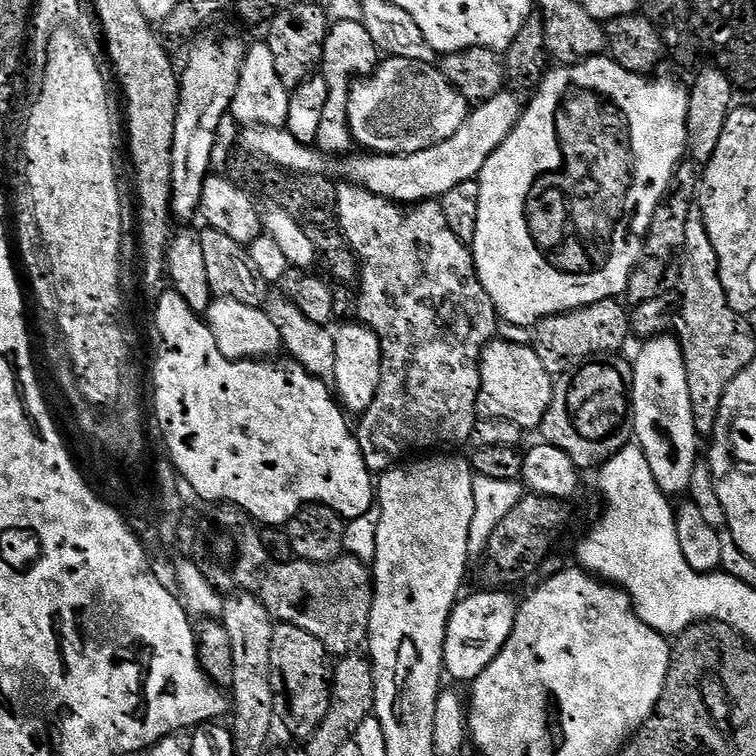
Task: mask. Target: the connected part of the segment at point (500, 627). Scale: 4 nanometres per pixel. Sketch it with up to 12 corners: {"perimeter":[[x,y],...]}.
{"perimeter":[[511,591],[461,599],[448,619],[444,672],[477,680],[514,630]]}

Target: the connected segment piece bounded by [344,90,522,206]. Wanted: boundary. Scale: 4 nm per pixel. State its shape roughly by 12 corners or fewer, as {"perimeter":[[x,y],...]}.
{"perimeter":[[511,90],[446,142],[349,155],[351,183],[404,206],[475,180],[520,120]]}

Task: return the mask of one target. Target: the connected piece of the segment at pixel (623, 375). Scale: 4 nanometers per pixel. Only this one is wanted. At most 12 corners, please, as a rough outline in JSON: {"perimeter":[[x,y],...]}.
{"perimeter":[[593,356],[568,372],[582,442],[633,439],[632,364]]}

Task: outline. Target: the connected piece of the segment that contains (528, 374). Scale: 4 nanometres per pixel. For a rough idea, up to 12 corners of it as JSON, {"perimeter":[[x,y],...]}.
{"perimeter":[[527,343],[480,355],[481,417],[539,429],[554,377]]}

